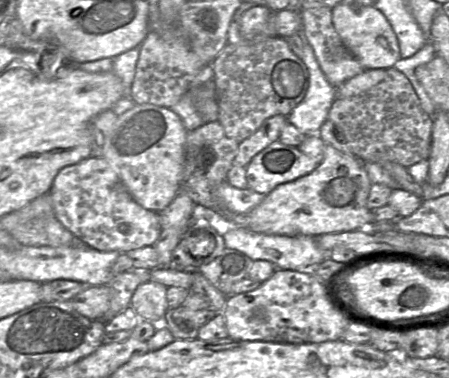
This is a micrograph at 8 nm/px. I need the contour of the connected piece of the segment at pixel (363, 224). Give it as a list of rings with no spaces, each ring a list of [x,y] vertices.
[[[325,144],[323,160],[311,173],[277,186],[258,206],[241,216],[241,225],[237,226],[256,233],[287,236],[365,229],[374,223],[372,210],[367,206],[371,185],[363,162]]]

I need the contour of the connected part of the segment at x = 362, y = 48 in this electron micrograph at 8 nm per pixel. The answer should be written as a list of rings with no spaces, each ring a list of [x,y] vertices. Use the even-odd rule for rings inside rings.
[[[339,4],[332,8],[333,26],[349,52],[366,69],[389,69],[401,59],[397,37],[386,17],[374,6]]]

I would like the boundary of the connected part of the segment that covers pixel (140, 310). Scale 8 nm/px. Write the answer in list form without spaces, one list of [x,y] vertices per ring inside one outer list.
[[[146,282],[135,290],[130,307],[137,313],[140,320],[147,320],[154,324],[162,324],[167,306],[167,286]]]

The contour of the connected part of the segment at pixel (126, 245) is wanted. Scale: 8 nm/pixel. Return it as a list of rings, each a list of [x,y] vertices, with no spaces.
[[[89,157],[61,169],[49,194],[55,218],[85,245],[97,251],[127,253],[153,246],[161,234],[159,213],[140,206],[103,157]]]

